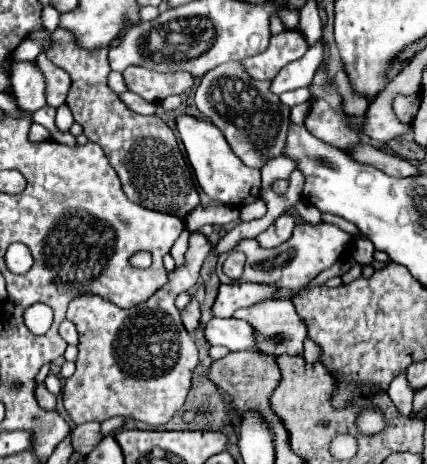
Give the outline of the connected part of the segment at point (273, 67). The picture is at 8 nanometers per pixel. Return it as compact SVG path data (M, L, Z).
M287 30L277 36L271 36L271 44L265 52L243 60L245 70L257 80L273 80L277 72L293 62L299 60L307 52L307 42L297 30Z

